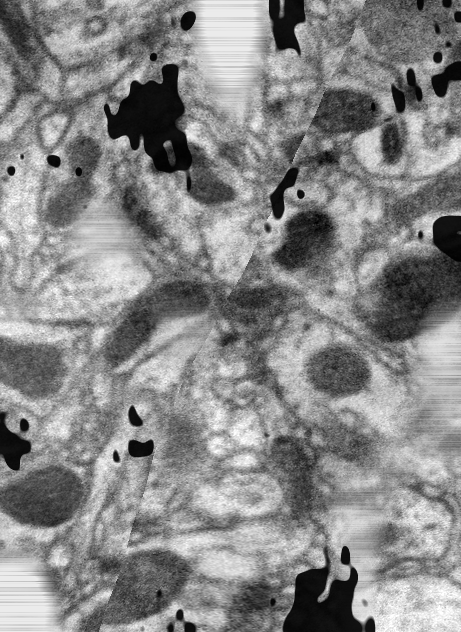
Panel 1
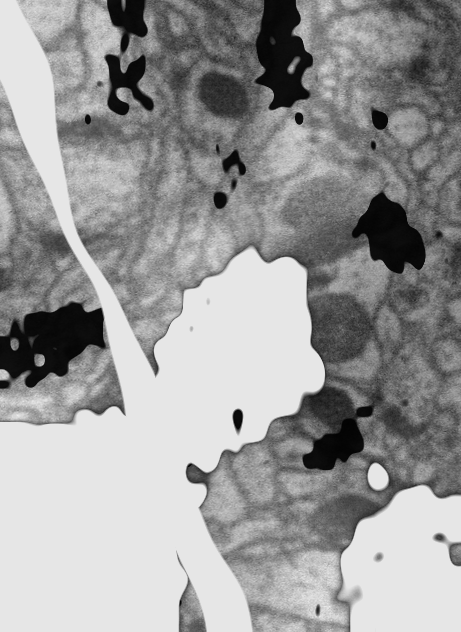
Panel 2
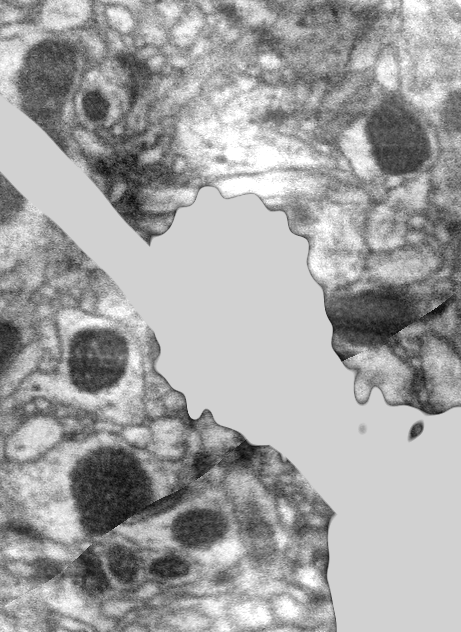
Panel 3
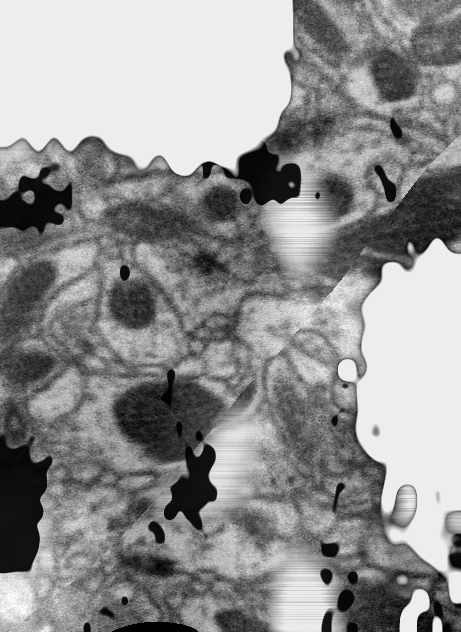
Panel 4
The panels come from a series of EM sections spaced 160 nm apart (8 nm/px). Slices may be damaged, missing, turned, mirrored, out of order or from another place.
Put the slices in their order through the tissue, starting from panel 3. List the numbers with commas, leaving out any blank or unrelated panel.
3, 4, 1, 2

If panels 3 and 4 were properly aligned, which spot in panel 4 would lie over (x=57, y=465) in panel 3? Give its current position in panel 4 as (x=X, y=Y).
(x=93, y=413)

